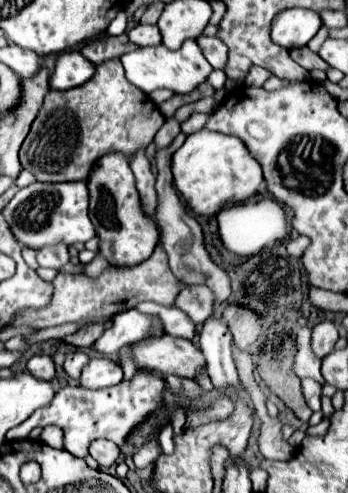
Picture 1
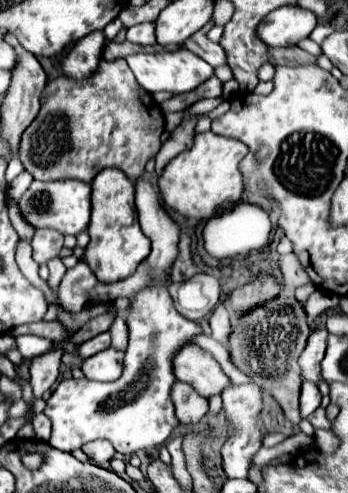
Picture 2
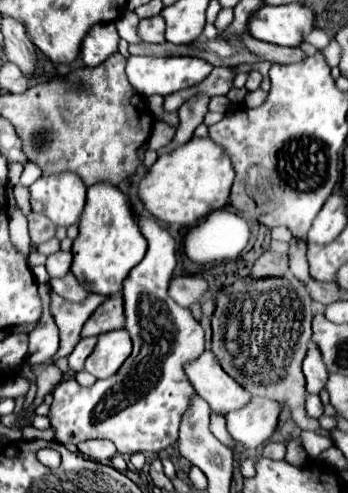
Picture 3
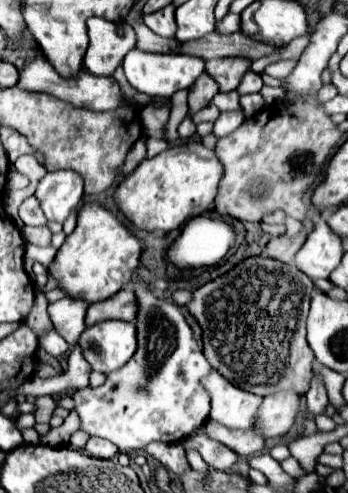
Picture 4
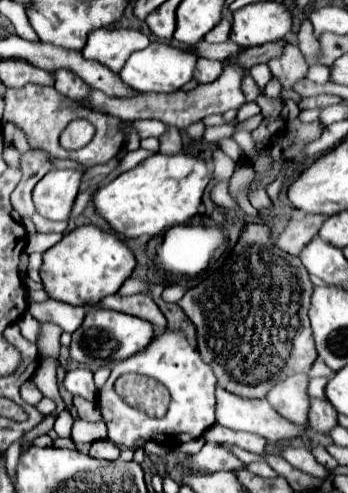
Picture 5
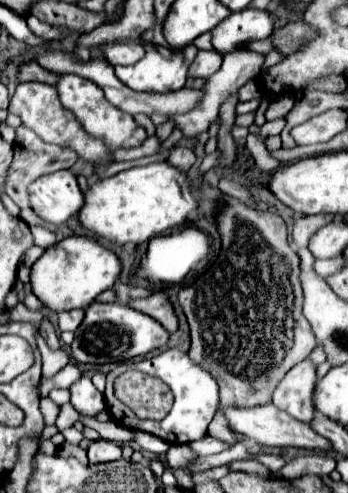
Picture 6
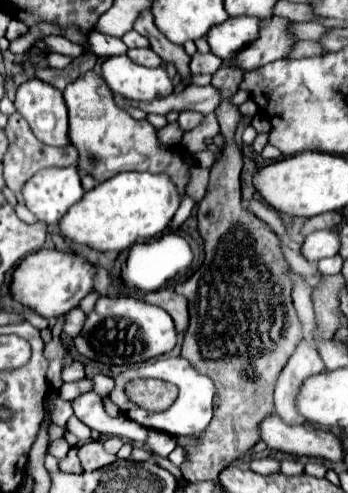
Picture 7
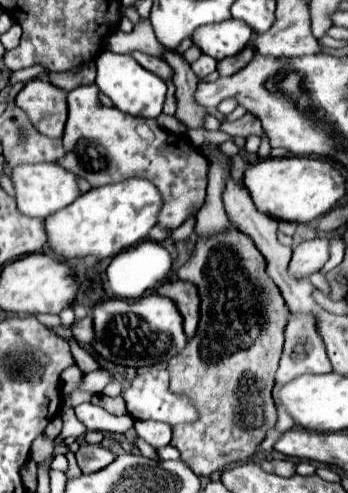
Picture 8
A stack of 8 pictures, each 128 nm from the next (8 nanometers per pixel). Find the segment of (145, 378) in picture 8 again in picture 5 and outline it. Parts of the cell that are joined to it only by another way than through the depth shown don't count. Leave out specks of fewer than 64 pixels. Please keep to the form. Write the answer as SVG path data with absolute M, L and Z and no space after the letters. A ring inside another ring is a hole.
M170 326L164 332L158 332L152 342L140 350L138 354L120 360L112 366L112 374L106 380L106 384L98 390L98 408L102 414L102 420L108 428L108 440L112 440L120 448L132 448L138 450L140 440L154 440L166 446L178 446L190 440L200 438L216 420L214 420L214 388L216 388L216 376L212 368L202 362L196 348L190 346L188 338L182 330L172 330ZM128 372L150 376L158 382L162 382L172 400L170 408L164 414L164 418L152 418L146 412L128 406L114 390L114 382Z

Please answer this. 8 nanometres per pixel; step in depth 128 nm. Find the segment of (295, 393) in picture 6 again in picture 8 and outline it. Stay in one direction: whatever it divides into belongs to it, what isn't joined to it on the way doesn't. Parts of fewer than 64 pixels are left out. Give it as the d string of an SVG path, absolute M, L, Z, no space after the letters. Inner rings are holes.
M290 314L290 322L286 328L286 342L284 342L284 352L280 360L280 368L276 372L276 386L274 386L274 398L276 392L288 384L288 380L294 380L296 376L302 376L306 372L330 372L332 366L328 362L328 356L324 352L324 344L320 344L320 336L316 336L316 328L312 328L312 320L308 316L296 316ZM278 402L278 420L276 420L276 426L274 426L278 432L286 432L286 430L292 430L294 428L294 420L292 416L284 414L284 406Z

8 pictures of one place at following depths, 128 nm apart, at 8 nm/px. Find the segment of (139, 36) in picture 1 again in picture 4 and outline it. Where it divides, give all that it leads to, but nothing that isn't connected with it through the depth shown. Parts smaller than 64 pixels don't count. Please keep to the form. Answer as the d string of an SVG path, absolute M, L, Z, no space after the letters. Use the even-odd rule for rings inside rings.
M166 6L160 12L154 14L146 14L144 16L144 24L158 36L164 38L172 38L176 32L176 22L174 22L174 6Z

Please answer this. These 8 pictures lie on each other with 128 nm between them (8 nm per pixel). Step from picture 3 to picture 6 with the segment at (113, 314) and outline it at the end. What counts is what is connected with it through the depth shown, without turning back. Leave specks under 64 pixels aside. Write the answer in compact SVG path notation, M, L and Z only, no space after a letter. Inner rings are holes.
M156 292L152 294L150 298L140 298L140 300L130 300L128 302L130 308L138 310L138 312L144 312L148 316L152 316L154 320L158 320L170 334L176 332L178 328L178 320L176 320L176 314L172 310L172 304L168 302L166 294L164 292Z

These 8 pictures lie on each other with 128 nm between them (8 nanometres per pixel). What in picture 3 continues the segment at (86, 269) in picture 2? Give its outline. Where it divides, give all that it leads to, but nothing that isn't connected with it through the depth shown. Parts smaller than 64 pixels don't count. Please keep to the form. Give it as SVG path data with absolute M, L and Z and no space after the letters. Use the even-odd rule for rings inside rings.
M68 272L62 278L52 278L50 286L58 296L62 296L62 298L66 298L70 302L82 302L90 294L90 290L84 284L80 284L72 272Z

